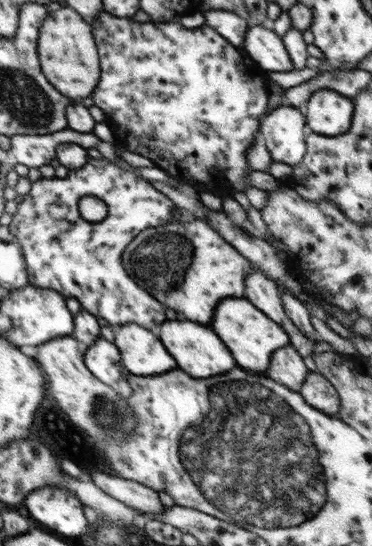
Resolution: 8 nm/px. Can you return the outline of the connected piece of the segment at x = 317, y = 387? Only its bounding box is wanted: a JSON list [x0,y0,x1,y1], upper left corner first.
[298,372,340,417]

